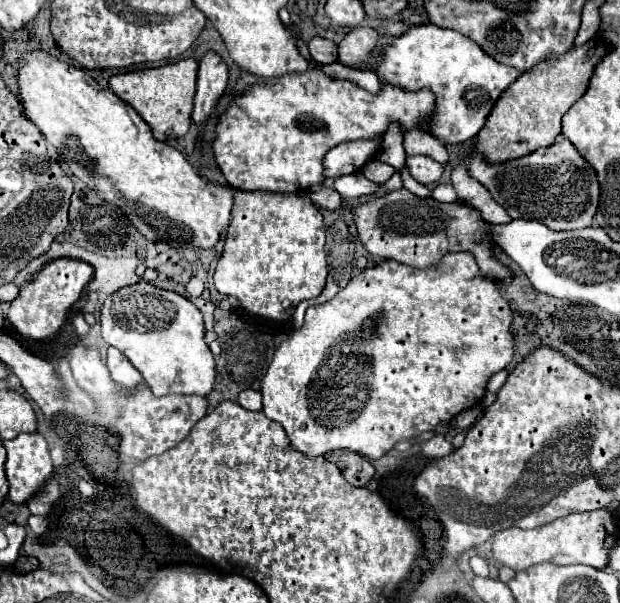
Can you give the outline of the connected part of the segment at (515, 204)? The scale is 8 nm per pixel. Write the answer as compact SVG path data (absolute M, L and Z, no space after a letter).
M559 139L551 147L537 149L531 155L511 159L511 161L499 161L499 163L489 163L473 147L471 149L457 149L455 153L459 157L467 159L469 175L489 189L493 199L509 213L511 219L535 219L543 225L549 225L549 229L553 229L553 231L573 231L573 229L583 229L583 227L593 225L593 217L595 217L597 205L599 205L597 175L595 175L593 167L573 149L575 147L567 139Z

